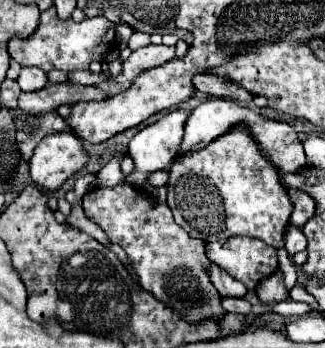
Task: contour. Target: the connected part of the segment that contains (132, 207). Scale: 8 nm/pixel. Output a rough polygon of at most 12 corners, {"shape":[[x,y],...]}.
{"shape":[[131,184],[83,196],[141,286],[185,322],[223,320],[205,244]]}

